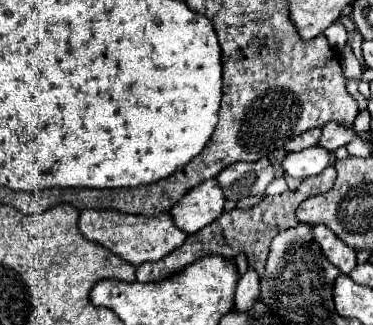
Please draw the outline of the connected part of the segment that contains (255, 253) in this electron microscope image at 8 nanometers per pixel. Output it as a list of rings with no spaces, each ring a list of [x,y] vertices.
[[[327,167],[323,173],[303,179],[299,189],[295,189],[295,191],[285,191],[285,193],[281,193],[277,197],[265,197],[259,205],[255,205],[251,209],[233,209],[229,213],[223,213],[219,219],[215,219],[213,223],[209,223],[201,231],[189,235],[185,239],[185,243],[181,247],[177,247],[175,251],[171,251],[167,257],[163,257],[163,259],[159,259],[155,263],[153,261],[141,263],[137,267],[137,281],[159,281],[159,279],[165,279],[165,277],[185,269],[187,265],[191,265],[193,261],[197,261],[197,259],[201,259],[205,255],[221,255],[221,257],[233,259],[239,251],[247,253],[249,265],[255,267],[259,271],[259,275],[263,277],[263,265],[265,265],[265,259],[267,259],[267,253],[269,253],[271,239],[279,231],[295,227],[297,225],[295,209],[299,207],[299,203],[305,201],[311,195],[327,193],[335,183],[335,175],[337,175],[335,169]]]

